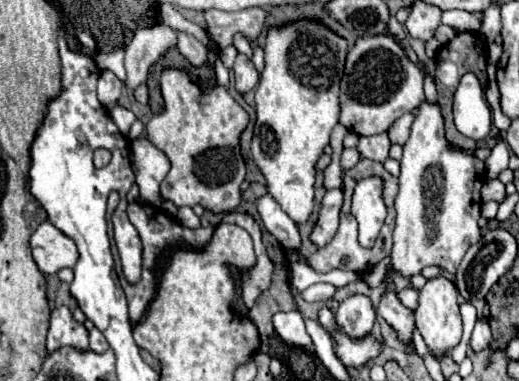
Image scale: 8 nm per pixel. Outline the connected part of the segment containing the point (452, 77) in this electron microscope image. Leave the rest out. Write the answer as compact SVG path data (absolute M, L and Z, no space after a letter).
M461 32L457 34L457 38L453 38L451 42L443 44L439 54L435 56L437 60L437 70L435 70L435 84L437 84L437 92L439 92L439 106L441 106L441 114L445 120L445 136L449 140L449 144L459 146L463 150L475 150L475 140L463 136L461 132L457 132L455 124L453 124L453 112L451 112L451 104L453 104L453 94L457 90L457 84L461 80L461 76L465 72L473 72L481 84L487 84L487 76L485 76L485 44L477 34L469 34L469 32Z

